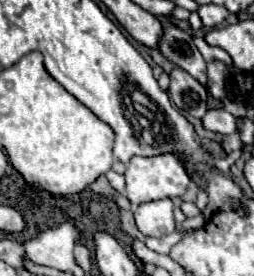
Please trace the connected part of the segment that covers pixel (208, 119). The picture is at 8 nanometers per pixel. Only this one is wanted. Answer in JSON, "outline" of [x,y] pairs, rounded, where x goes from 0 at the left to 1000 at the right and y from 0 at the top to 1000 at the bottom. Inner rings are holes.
{"outline":[[[823,399],[799,420],[799,457],[815,471],[862,478],[862,486],[917,486],[925,464],[925,428],[894,399]]]}

